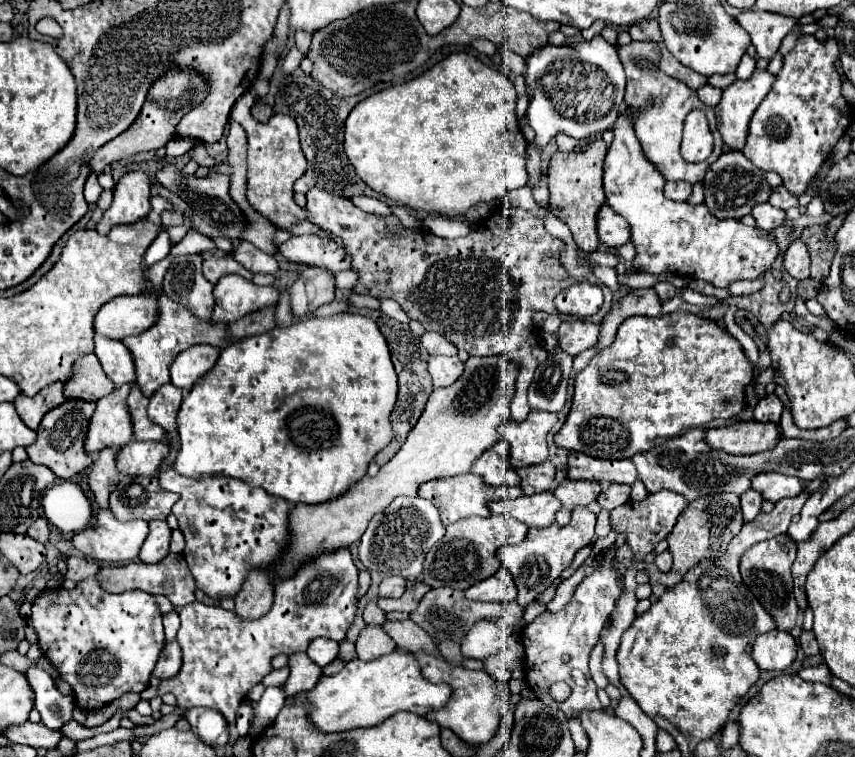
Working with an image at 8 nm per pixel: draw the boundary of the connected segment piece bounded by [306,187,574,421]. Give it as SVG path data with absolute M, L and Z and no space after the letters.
M312 187L306 193L306 199L308 221L340 237L346 251L352 255L352 265L362 265L362 275L352 289L354 293L372 295L376 299L394 299L406 311L406 315L414 321L420 321L426 331L442 333L458 349L464 349L470 355L484 357L506 353L512 361L516 361L520 367L515 385L516 393L510 405L510 417L515 421L524 420L531 410L527 399L528 387L536 368L548 357L548 353L537 341L532 313L538 309L552 313L550 309L546 309L544 299L552 297L554 303L554 295L574 283L574 279L566 273L558 259L560 247L564 243L546 231L542 219L538 219L530 211L509 206L508 217L499 211L492 211L487 218L476 223L470 235L458 239L442 239L426 229L408 229L394 215L382 217L366 213L350 199L338 197L320 187Z

